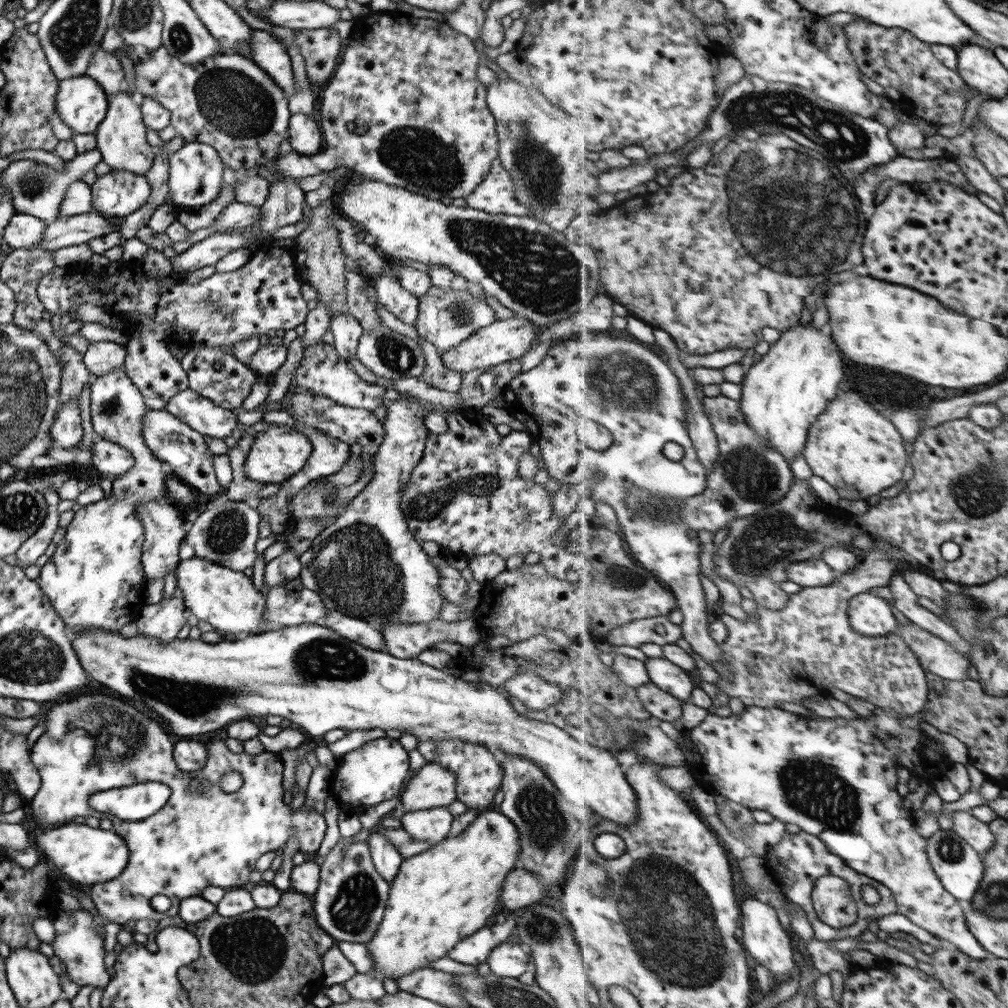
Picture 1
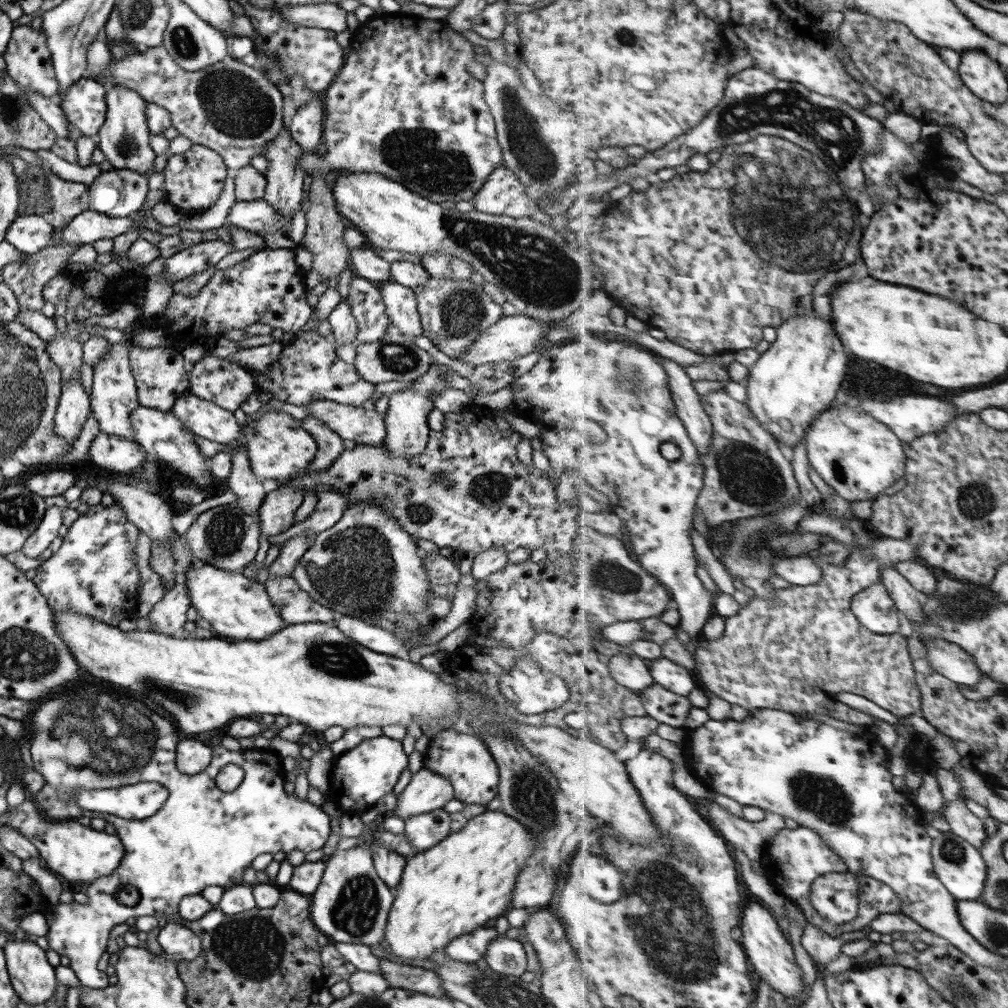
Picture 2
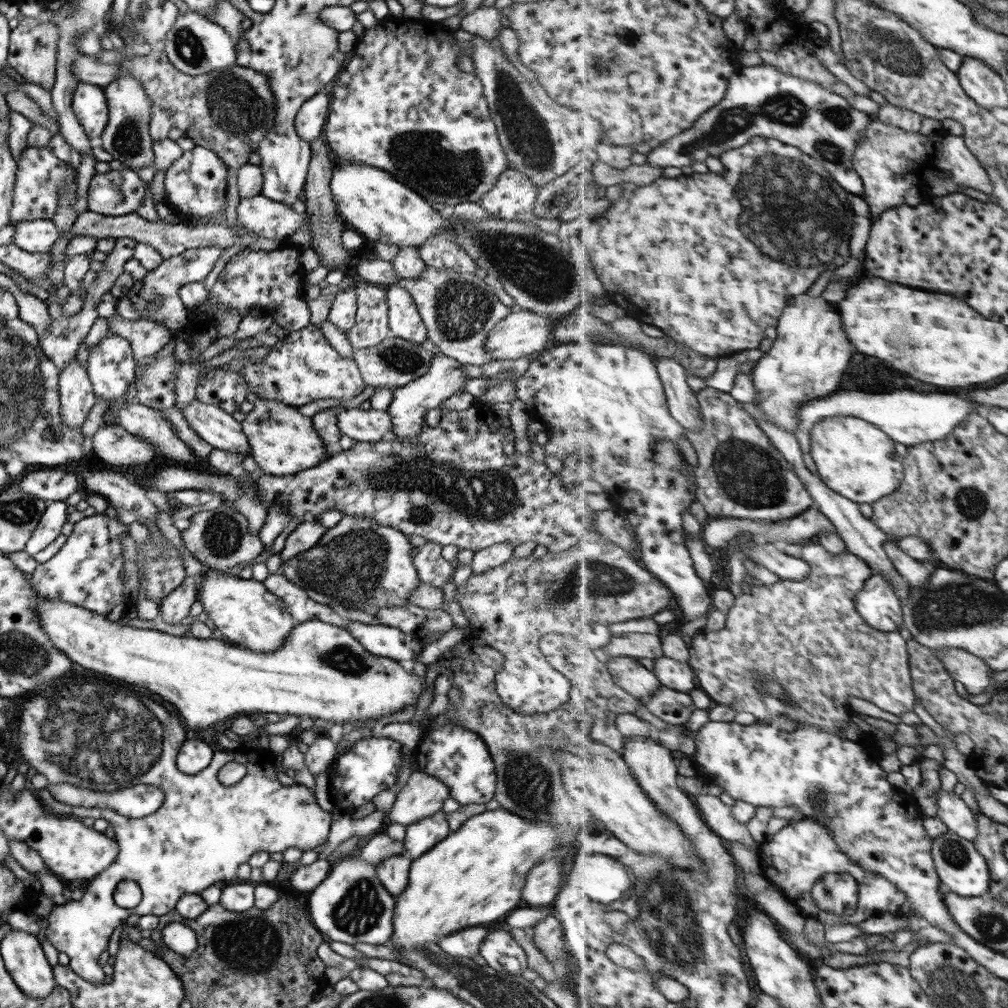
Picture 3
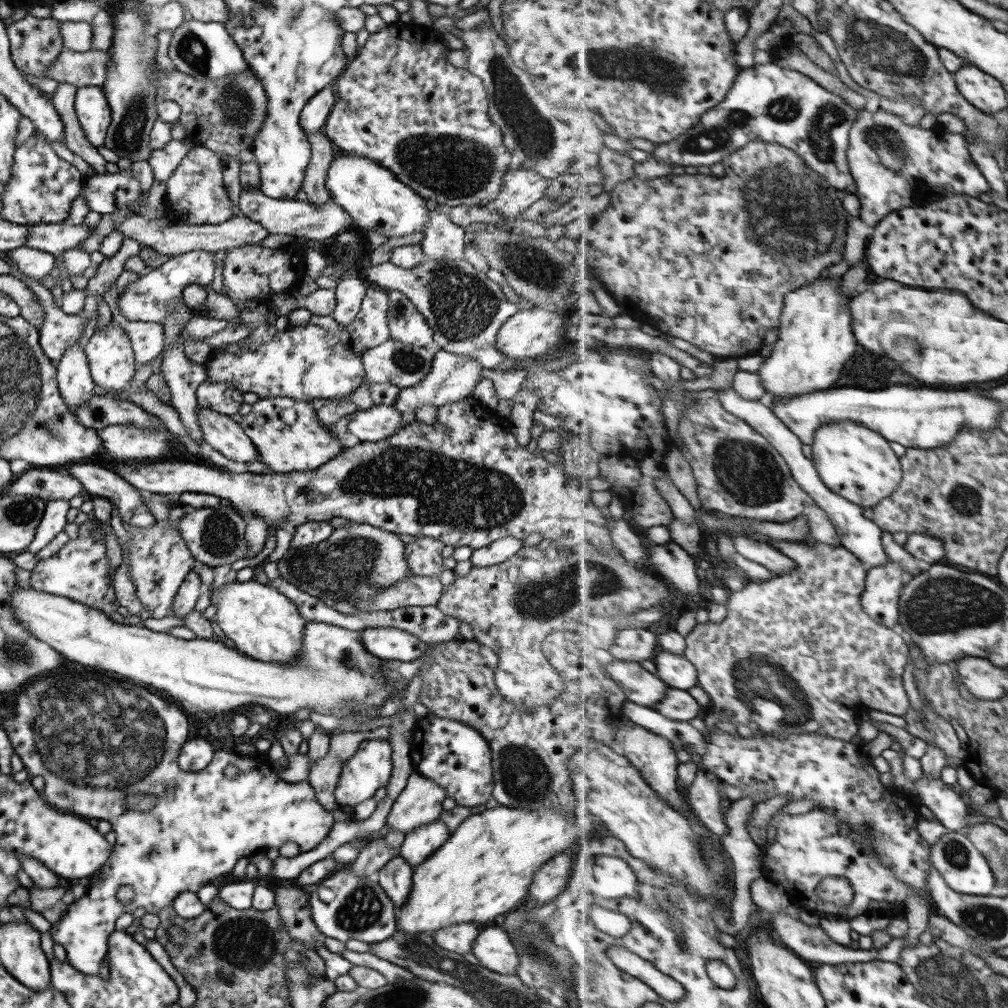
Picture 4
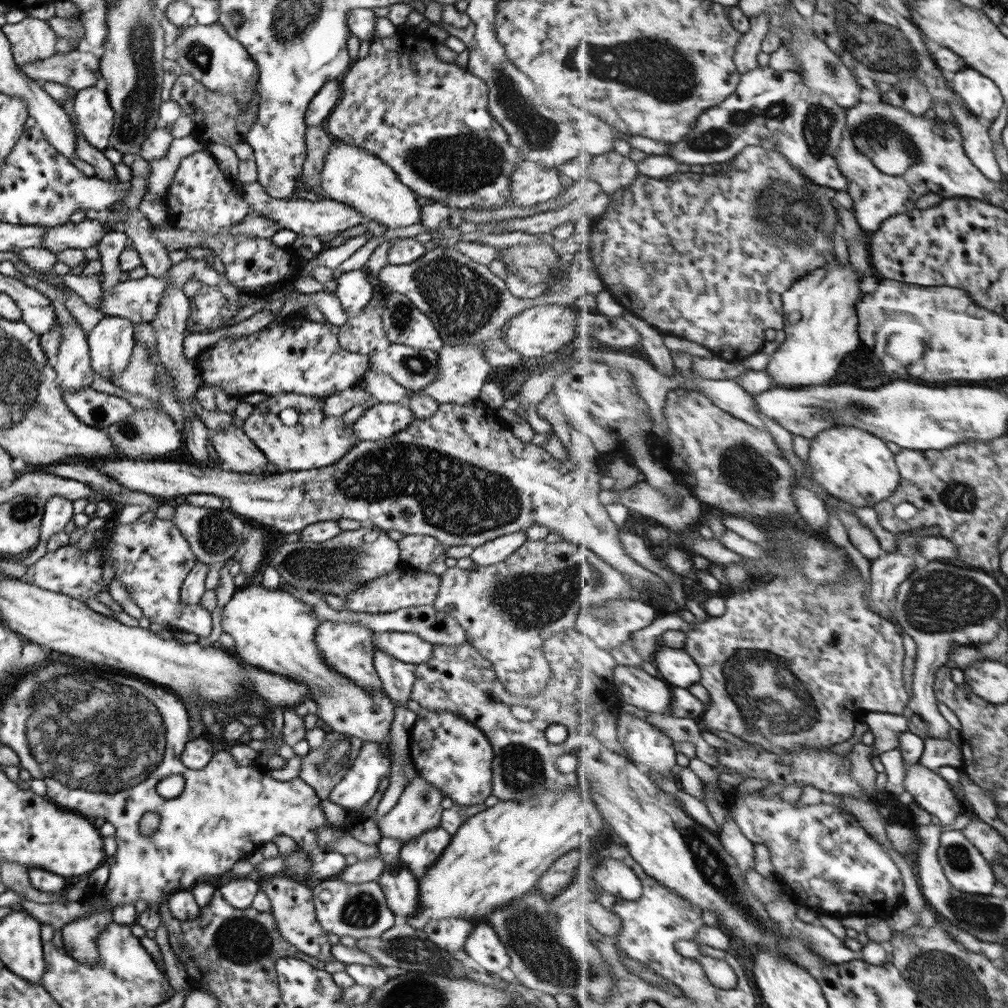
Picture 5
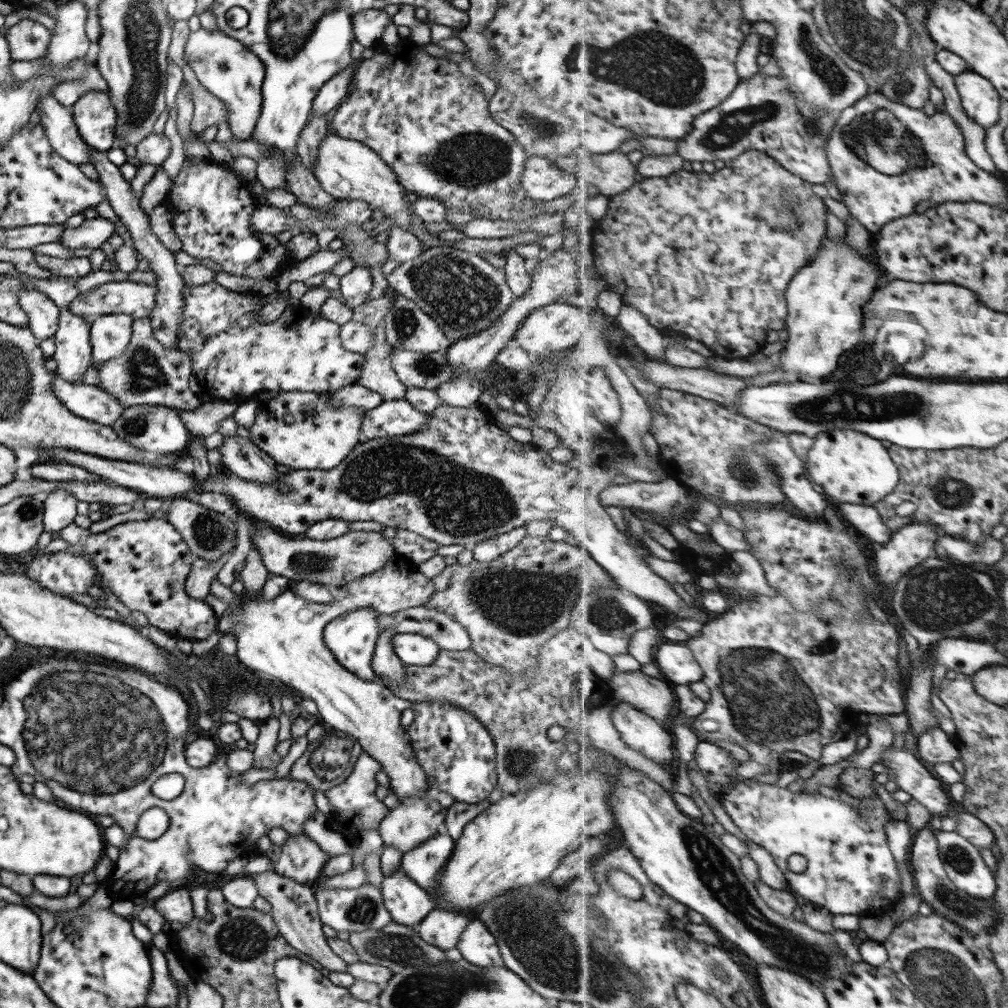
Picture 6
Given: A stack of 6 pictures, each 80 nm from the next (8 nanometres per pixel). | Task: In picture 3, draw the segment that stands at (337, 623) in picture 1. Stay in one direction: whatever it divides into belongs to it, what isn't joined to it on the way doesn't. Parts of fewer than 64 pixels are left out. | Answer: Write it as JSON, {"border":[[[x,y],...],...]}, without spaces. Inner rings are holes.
{"border":[[[349,621],[345,629],[367,652],[379,659],[410,663],[423,648],[417,637],[381,624]]]}

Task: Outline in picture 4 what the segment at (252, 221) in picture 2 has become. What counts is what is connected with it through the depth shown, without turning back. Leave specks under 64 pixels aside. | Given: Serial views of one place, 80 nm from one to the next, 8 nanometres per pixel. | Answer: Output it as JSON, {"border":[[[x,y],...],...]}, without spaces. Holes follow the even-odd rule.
{"border":[[[257,188],[241,191],[238,208],[241,216],[267,229],[269,235],[284,234],[315,241],[353,228],[349,215],[331,200],[323,202],[323,205],[311,205],[295,199],[278,200],[264,196]]]}

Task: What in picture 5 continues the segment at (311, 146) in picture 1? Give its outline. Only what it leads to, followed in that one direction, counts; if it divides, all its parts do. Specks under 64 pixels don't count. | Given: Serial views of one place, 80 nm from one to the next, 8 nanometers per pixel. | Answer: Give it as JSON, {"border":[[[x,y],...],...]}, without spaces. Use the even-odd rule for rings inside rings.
{"border":[[[340,77],[326,82],[309,101],[303,115],[305,126],[323,125],[340,97]]]}

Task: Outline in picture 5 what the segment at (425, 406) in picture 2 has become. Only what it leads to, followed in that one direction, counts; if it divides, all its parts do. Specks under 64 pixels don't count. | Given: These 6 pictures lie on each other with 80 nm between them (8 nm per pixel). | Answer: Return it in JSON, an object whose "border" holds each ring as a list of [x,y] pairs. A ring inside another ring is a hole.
{"border":[[[478,344],[474,346],[449,346],[443,345],[436,351],[436,377],[431,379],[418,392],[429,395],[439,404],[467,404],[477,401],[481,385],[487,380],[491,366],[482,355],[482,348]]]}

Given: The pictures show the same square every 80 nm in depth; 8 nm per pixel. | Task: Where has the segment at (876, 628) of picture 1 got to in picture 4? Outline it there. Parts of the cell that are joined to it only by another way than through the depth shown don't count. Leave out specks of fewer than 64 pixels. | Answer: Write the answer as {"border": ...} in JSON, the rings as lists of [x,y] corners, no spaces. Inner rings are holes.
{"border":[[[889,561],[883,566],[867,569],[866,590],[862,593],[862,605],[876,623],[890,628],[900,627],[901,586],[904,568]]]}

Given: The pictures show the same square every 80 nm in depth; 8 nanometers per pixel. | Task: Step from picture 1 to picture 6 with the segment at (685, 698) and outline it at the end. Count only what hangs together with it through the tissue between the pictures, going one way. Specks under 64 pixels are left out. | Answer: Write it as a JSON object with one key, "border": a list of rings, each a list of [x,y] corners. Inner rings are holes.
{"border":[[[687,641],[667,642],[654,650],[654,663],[663,679],[677,685],[691,685],[703,681],[703,666],[695,659]]]}

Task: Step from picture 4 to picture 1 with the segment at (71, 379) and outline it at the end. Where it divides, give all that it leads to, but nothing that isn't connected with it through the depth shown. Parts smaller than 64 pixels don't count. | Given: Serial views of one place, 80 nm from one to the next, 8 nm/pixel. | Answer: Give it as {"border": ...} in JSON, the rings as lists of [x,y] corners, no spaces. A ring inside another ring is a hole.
{"border":[[[72,396],[68,402],[63,403],[63,407],[53,419],[49,436],[55,446],[64,449],[76,446],[81,440],[80,424],[77,396]]]}

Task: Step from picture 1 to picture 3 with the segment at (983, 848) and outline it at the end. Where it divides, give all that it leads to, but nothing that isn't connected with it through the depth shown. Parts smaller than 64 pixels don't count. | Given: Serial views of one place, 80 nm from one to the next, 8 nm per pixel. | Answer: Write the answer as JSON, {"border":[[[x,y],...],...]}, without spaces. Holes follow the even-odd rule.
{"border":[[[940,788],[937,795],[938,816],[950,831],[974,841],[978,837],[978,817],[963,801],[959,791],[947,792]]]}

